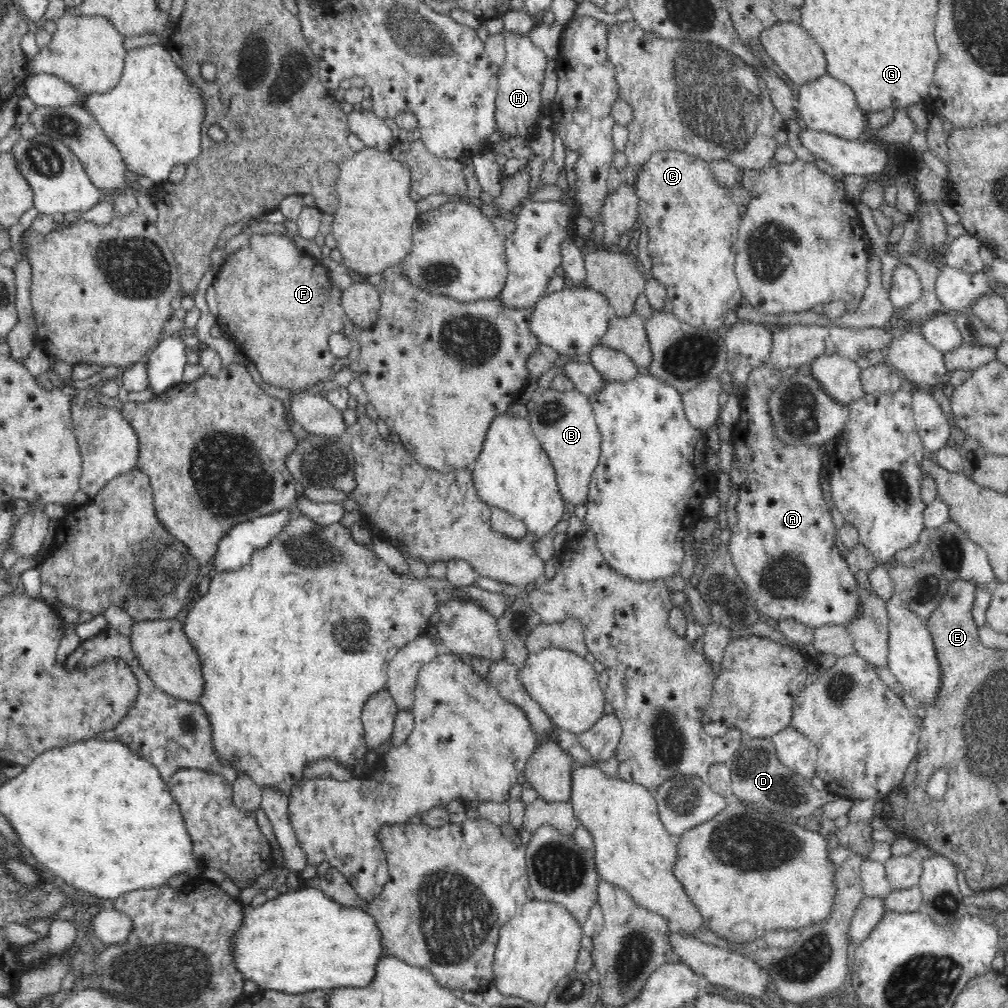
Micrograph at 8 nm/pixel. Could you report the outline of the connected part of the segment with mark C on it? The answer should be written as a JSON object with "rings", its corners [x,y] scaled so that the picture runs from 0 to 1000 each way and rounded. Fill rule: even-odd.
{"rings":[[[651,150],[632,169],[629,182],[631,195],[635,195],[634,216],[642,226],[642,247],[647,265],[642,273],[661,284],[661,296],[667,300],[669,313],[685,323],[717,328],[717,313],[736,299],[737,294],[730,276],[730,248],[733,222],[733,203],[726,197],[723,188],[711,183],[694,156],[684,151]]]}

